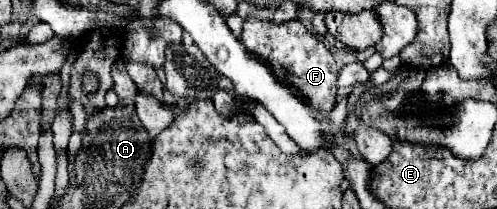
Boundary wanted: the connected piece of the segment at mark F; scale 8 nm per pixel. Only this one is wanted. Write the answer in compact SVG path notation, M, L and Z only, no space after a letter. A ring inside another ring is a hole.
M250 17L244 21L242 41L248 51L258 55L262 61L266 61L274 71L290 73L290 75L278 75L280 81L288 87L294 87L304 95L314 109L330 111L336 101L336 75L338 67L330 53L330 49L324 45L324 41L308 31L300 21L290 19L284 23L272 23L266 19Z

